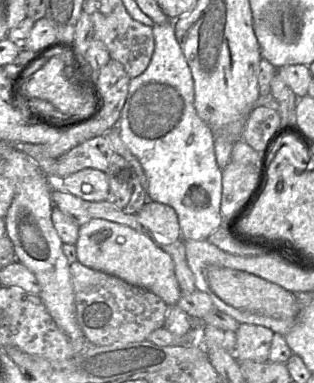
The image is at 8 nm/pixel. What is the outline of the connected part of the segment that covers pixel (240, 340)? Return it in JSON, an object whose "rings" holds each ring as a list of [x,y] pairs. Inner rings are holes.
{"rings":[[[241,323],[236,330],[236,344],[233,350],[238,360],[257,363],[269,361],[269,353],[274,332],[264,326]]]}

